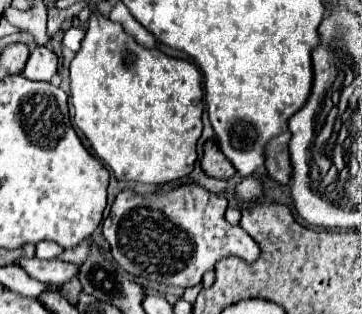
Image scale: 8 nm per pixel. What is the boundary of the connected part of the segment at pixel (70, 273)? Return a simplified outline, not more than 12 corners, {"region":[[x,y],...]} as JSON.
{"region":[[19,259],[29,277],[63,285],[79,267],[61,259]]}

